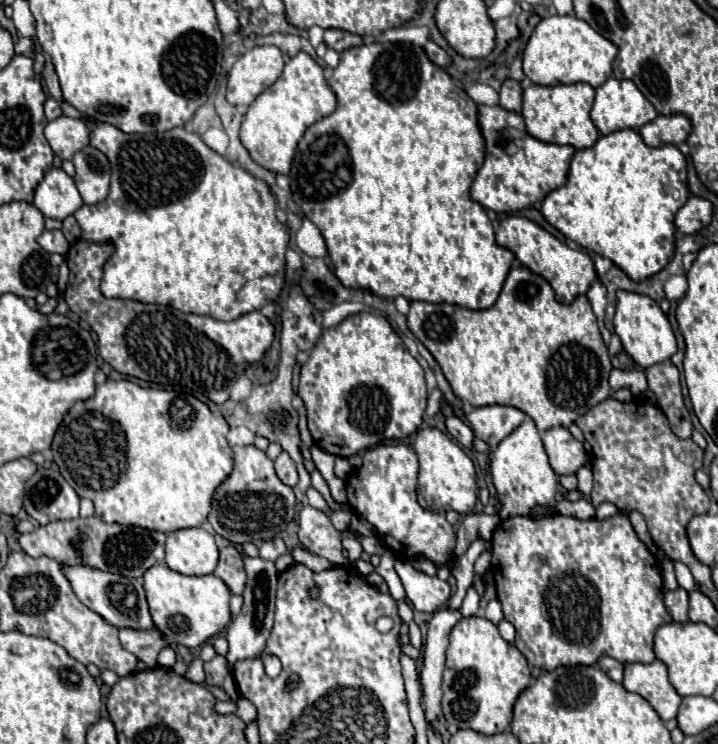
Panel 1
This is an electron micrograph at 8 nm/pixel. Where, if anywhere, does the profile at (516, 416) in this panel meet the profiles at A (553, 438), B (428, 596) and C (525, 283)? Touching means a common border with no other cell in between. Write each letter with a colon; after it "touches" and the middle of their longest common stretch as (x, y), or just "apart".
A: apart
B: apart
C: touches (502, 405)

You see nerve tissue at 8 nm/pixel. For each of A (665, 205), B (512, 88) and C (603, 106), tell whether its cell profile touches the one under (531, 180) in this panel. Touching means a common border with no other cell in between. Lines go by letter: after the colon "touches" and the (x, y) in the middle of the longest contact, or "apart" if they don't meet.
A: touches (565, 180)
B: touches (508, 109)
C: apart

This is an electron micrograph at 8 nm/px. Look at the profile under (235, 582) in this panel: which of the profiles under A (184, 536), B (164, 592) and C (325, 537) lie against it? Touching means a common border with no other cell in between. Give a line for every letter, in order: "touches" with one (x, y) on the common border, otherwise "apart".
A: touches (217, 562)
B: touches (223, 582)
C: apart

